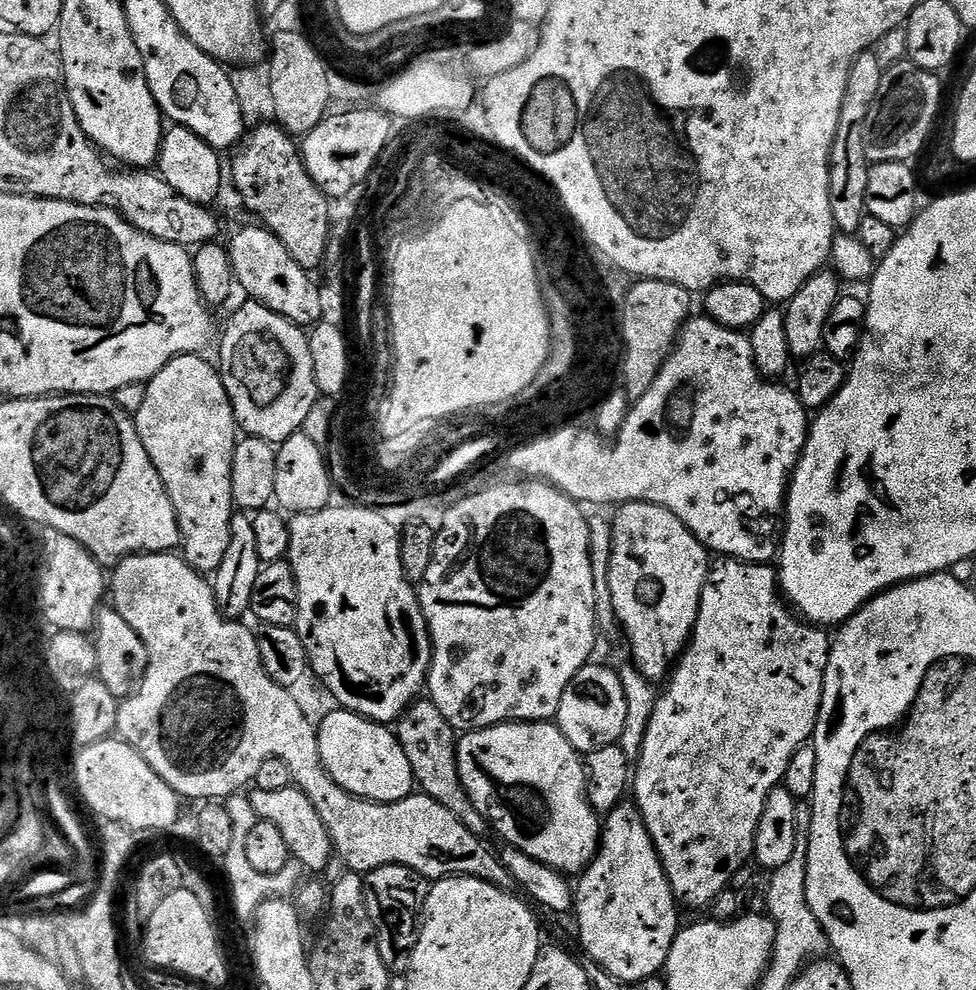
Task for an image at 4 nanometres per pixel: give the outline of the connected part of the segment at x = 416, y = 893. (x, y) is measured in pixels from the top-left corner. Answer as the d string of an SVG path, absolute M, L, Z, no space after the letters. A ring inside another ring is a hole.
M391 864L367 873L364 897L366 906L370 910L370 918L374 922L378 950L389 973L404 974L408 971L414 946L420 937L420 926L424 918L429 887L429 881L406 866Z

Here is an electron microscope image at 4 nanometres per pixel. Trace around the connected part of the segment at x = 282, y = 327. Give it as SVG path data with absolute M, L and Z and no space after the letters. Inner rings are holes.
M247 303L229 318L224 328L224 337L220 340L218 371L224 379L239 431L254 438L262 438L267 444L279 446L305 427L306 418L313 415L316 401L322 396L314 378L314 354L310 354L309 333L301 325L290 322L264 304Z

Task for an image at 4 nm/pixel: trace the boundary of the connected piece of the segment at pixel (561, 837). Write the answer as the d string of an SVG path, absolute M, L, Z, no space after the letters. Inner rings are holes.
M509 722L477 732L465 732L459 737L456 758L461 784L470 802L485 816L494 832L496 830L505 840L505 845L565 874L579 874L592 863L600 848L602 820L590 806L585 761L581 753L566 742L566 734L562 734L555 723Z

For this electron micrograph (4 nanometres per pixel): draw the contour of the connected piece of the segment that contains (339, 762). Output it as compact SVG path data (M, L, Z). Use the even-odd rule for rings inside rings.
M335 710L324 721L319 721L318 735L320 738L320 757L324 763L324 768L350 794L360 796L363 800L374 800L377 804L389 804L398 802L402 798L413 795L414 779L406 754L397 740L397 733L391 727L375 724L356 712L347 710Z

